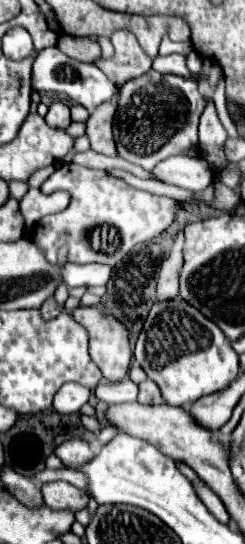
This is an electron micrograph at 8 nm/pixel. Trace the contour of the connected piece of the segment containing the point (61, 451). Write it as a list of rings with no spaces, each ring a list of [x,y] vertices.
[[[72,438],[56,448],[56,456],[70,468],[80,468],[80,464],[86,464],[94,458],[94,452],[90,450],[88,442],[80,438]]]

